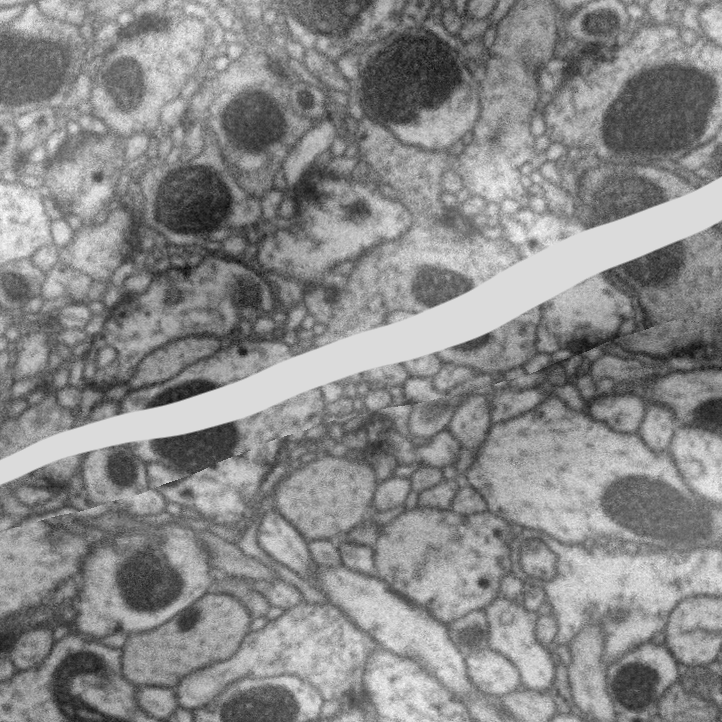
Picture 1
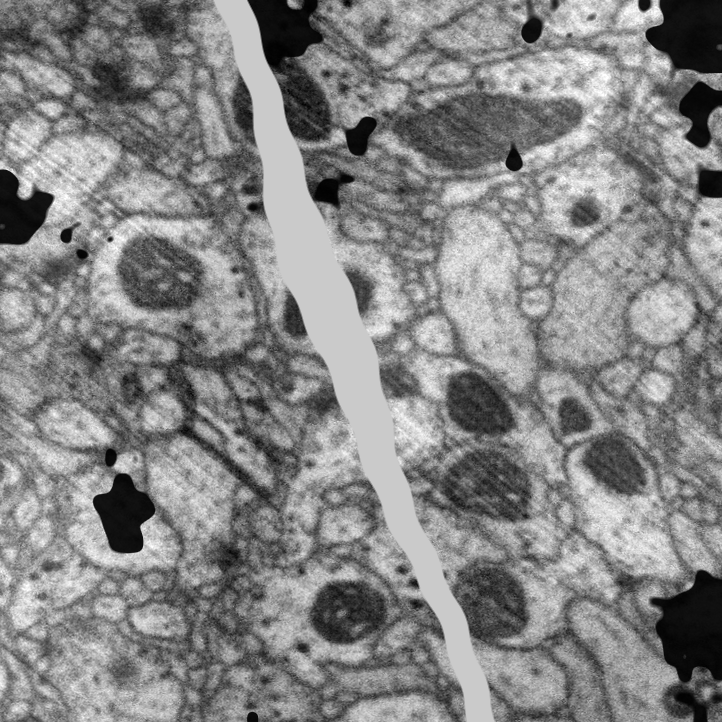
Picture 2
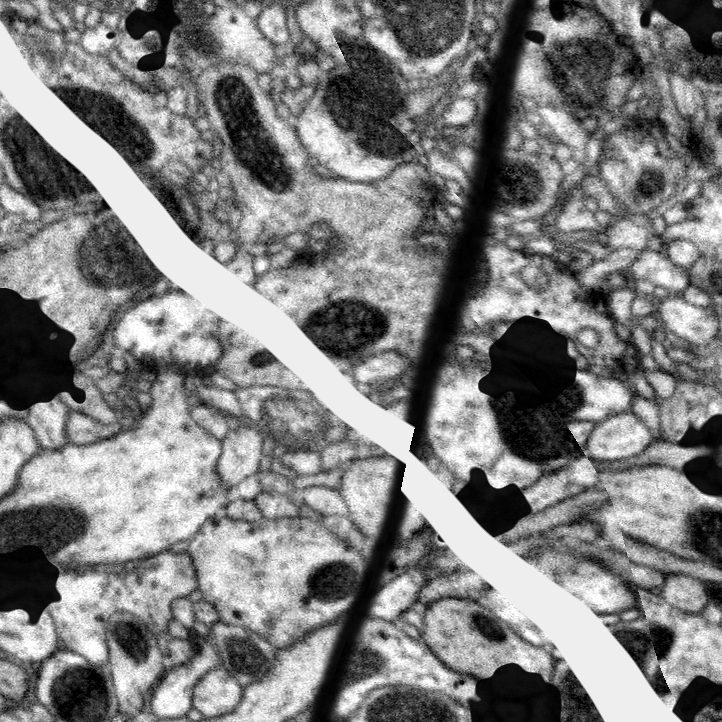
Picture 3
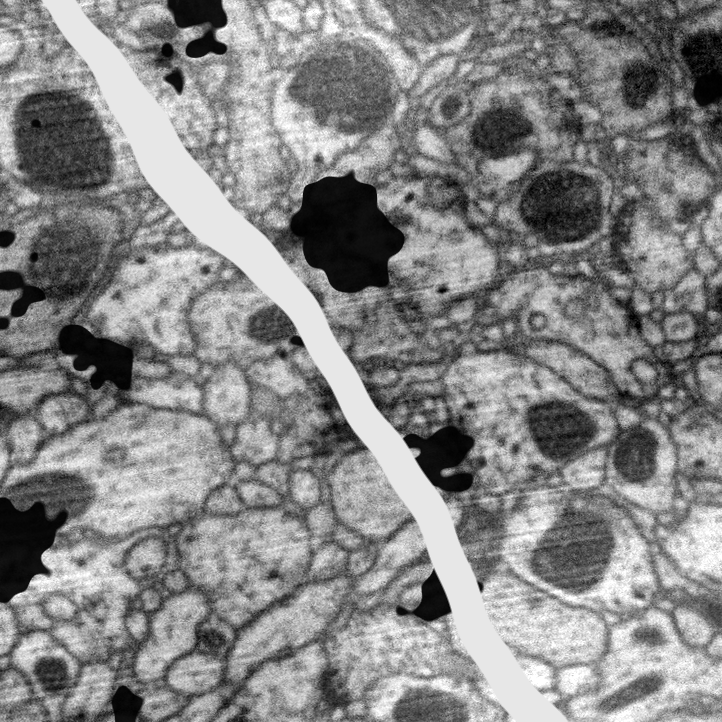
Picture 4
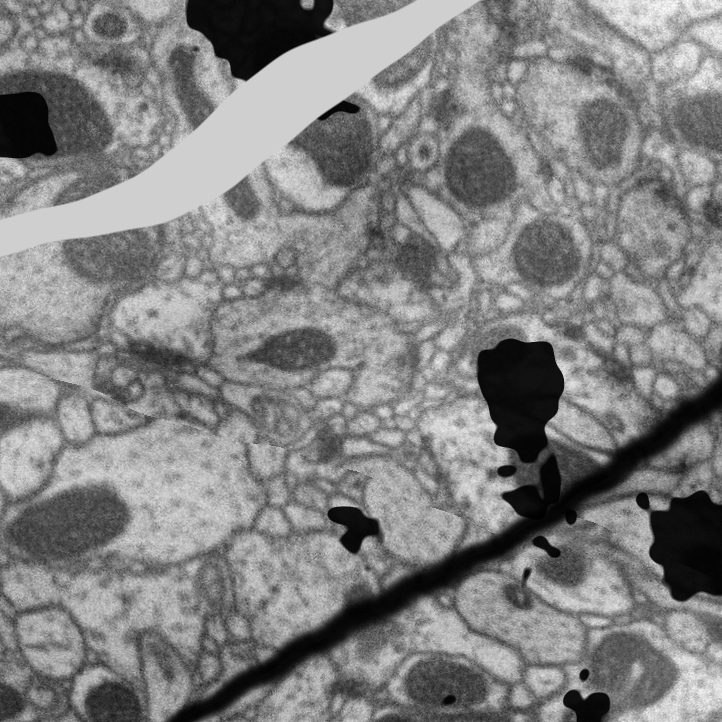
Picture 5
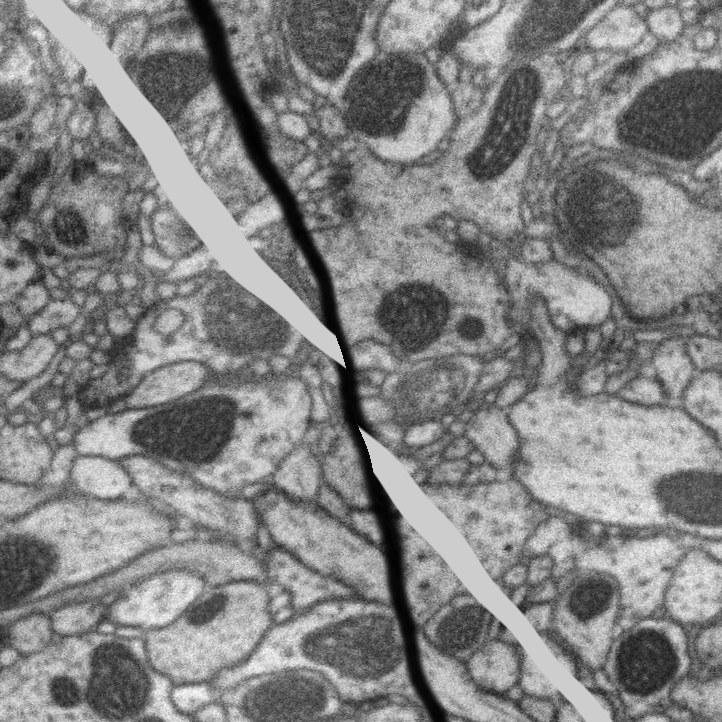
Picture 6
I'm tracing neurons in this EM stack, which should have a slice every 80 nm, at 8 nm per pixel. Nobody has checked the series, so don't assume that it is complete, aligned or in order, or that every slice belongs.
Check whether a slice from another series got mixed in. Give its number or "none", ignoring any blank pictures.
2

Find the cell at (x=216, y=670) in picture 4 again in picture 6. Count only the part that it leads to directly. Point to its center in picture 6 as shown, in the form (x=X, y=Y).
(x=495, y=666)

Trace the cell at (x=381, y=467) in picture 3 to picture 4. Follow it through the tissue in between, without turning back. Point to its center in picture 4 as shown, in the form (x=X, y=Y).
(x=375, y=493)

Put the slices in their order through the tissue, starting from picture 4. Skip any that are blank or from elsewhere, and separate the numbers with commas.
4, 1, 5, 3, 6

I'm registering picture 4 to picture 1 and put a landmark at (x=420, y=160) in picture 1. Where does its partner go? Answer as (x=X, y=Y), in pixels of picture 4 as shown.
(x=332, y=171)

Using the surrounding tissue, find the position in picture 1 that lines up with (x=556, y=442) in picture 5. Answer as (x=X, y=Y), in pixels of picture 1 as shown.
(x=187, y=381)

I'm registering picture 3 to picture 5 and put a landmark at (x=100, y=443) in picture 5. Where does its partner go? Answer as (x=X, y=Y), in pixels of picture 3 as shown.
(x=76, y=455)

